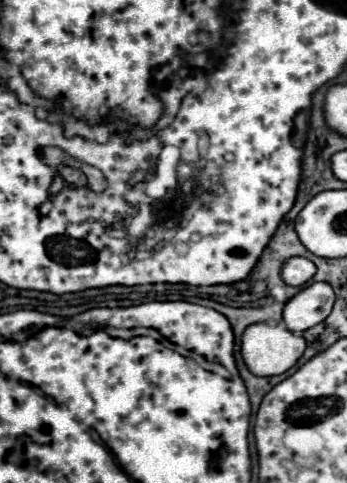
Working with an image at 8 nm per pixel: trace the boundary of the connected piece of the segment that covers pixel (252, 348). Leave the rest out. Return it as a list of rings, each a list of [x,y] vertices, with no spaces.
[[[254,323],[254,325],[246,327],[246,331],[242,335],[240,353],[242,353],[244,363],[250,369],[250,373],[260,375],[260,377],[270,377],[270,375],[280,375],[280,373],[288,371],[292,365],[296,365],[296,361],[302,357],[304,349],[306,349],[304,337],[294,335],[286,327],[268,325],[268,323]]]

